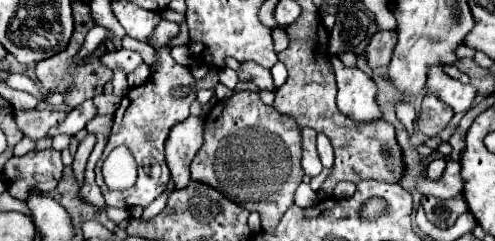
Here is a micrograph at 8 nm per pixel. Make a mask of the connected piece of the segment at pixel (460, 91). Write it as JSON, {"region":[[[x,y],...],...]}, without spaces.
{"region":[[[432,68],[428,76],[428,92],[436,92],[440,100],[450,104],[454,112],[466,112],[474,106],[478,90],[472,84],[462,84],[442,72],[442,68]]]}

